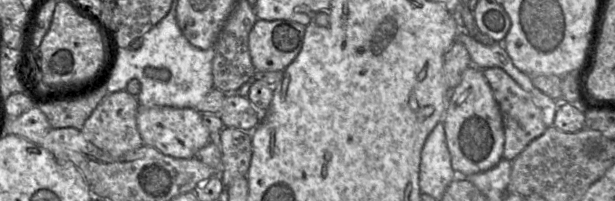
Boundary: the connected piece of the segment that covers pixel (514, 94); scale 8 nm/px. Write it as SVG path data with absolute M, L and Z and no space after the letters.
M499 67L482 70L490 85L494 98L498 103L504 130L503 159L513 161L534 139L546 130L540 108L534 102L532 95L520 87L516 81Z

